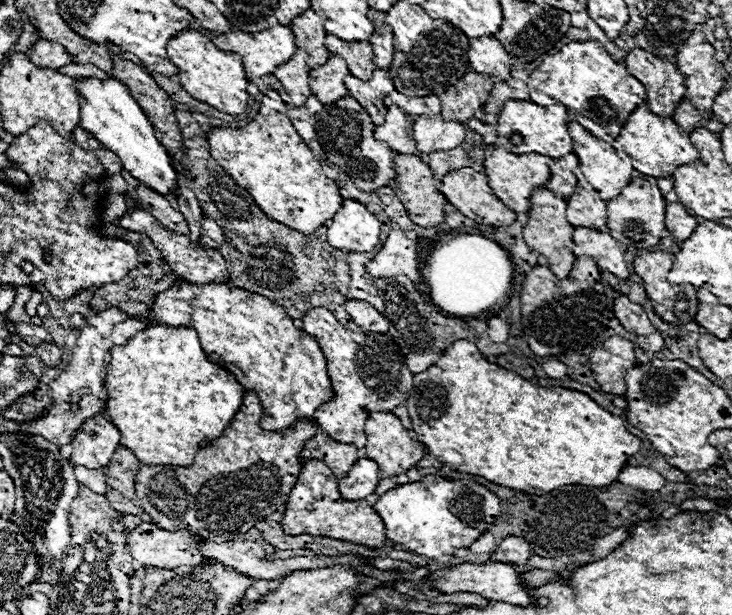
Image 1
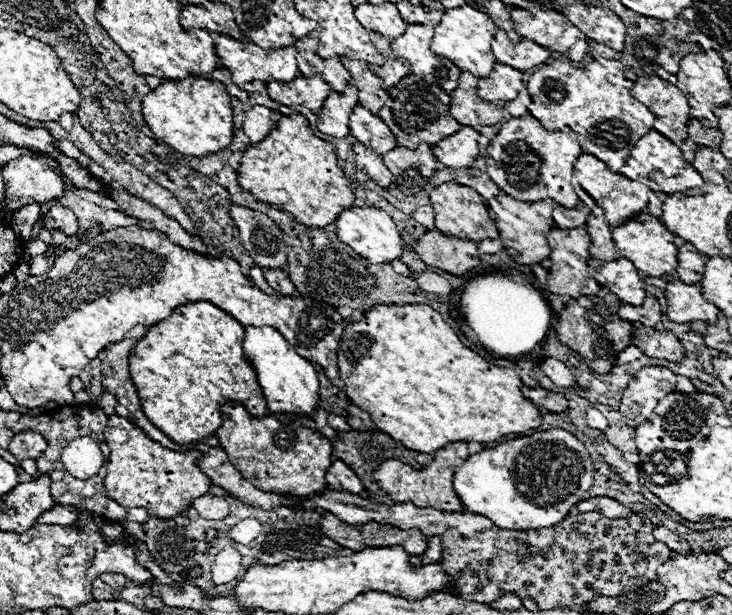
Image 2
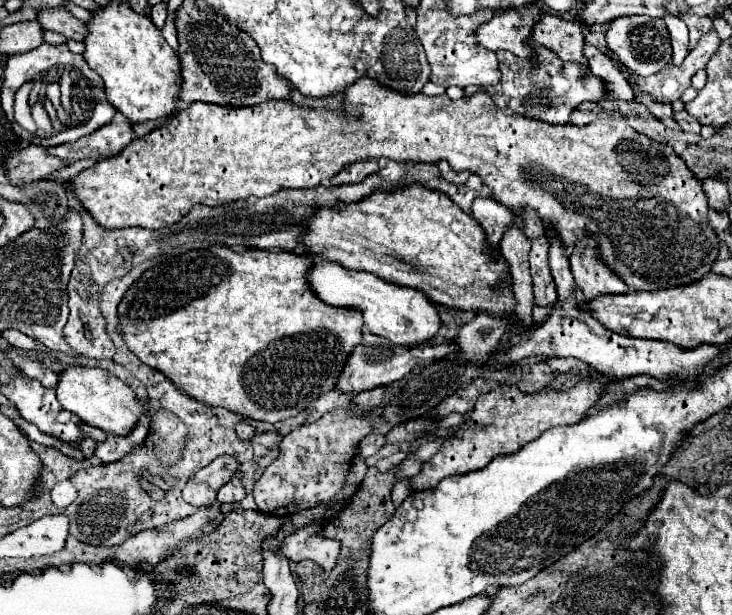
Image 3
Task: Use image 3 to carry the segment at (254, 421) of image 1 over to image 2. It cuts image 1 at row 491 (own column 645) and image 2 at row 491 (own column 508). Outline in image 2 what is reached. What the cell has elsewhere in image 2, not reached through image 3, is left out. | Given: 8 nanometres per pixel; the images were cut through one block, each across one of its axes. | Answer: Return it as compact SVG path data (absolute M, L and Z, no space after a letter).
M108 416L106 442L110 456L106 462L106 490L124 508L152 510L160 520L170 520L192 506L194 498L208 494L212 480L196 466L202 456L200 450L174 452L150 440L138 426L122 416Z

